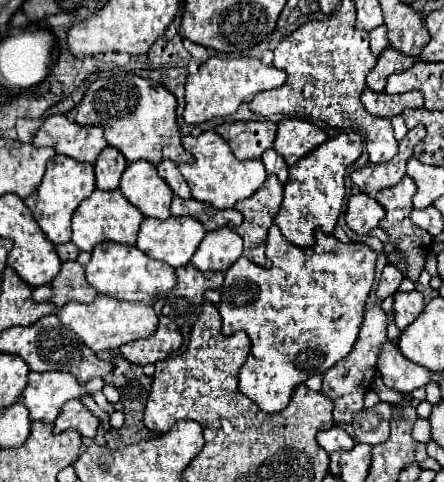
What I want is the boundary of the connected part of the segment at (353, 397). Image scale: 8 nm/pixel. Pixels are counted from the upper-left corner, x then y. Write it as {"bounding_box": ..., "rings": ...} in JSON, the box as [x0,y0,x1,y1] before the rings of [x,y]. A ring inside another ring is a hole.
{"bounding_box":[321,304,387,422],"rings":[[[373,304],[365,310],[365,320],[363,320],[359,338],[357,338],[351,354],[347,354],[341,362],[337,362],[333,368],[329,368],[323,374],[321,392],[335,402],[335,410],[333,410],[335,422],[351,422],[353,414],[363,408],[363,396],[371,388],[377,358],[379,358],[379,352],[381,352],[385,340],[387,340],[387,314],[383,312],[383,308],[379,304]]]}

